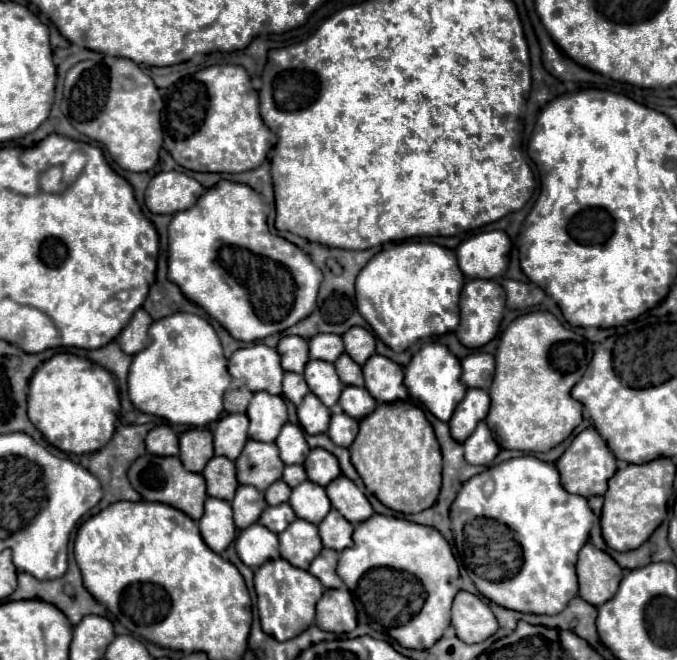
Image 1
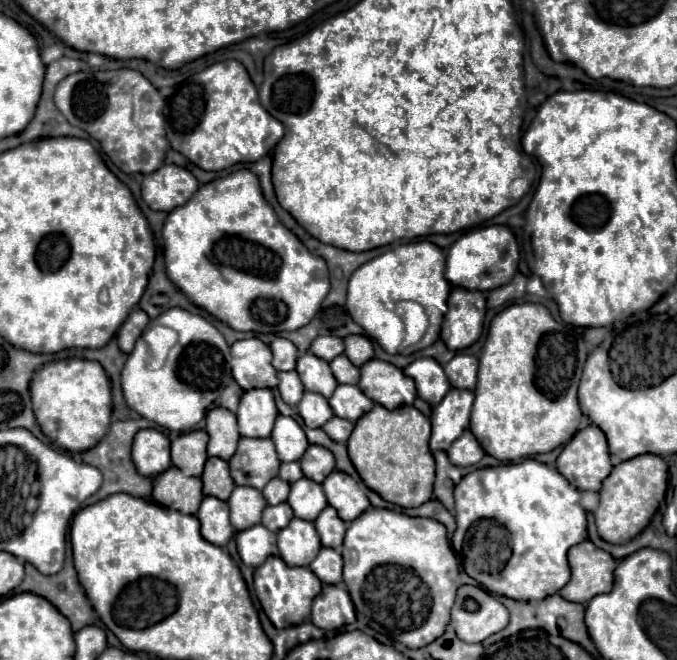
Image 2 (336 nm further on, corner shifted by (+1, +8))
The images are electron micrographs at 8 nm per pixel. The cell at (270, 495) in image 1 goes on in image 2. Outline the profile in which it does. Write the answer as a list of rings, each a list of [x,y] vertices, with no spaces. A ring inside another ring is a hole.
[[[272,478],[272,480],[264,486],[262,494],[264,494],[264,498],[266,498],[268,504],[286,502],[286,498],[288,498],[288,494],[290,494],[290,484],[284,482],[284,480],[280,480],[280,478]]]

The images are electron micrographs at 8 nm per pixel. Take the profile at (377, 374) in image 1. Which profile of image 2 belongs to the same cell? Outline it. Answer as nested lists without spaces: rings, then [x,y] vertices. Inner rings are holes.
[[[372,358],[360,368],[358,388],[376,404],[394,410],[404,404],[412,404],[416,398],[416,386],[400,368],[390,362]]]

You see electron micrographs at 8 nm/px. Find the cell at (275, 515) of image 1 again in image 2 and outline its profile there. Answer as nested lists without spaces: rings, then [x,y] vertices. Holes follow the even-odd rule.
[[[282,502],[282,504],[276,504],[276,506],[266,506],[264,508],[264,514],[262,514],[262,524],[272,530],[272,532],[278,532],[282,530],[284,526],[288,526],[288,522],[294,518],[292,514],[292,508]]]

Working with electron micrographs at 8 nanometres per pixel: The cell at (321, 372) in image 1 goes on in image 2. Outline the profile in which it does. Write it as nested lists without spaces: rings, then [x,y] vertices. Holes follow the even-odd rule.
[[[304,352],[298,356],[296,372],[300,374],[300,380],[308,392],[322,394],[324,398],[330,398],[334,388],[338,386],[336,378],[330,370],[330,364],[322,358],[314,356],[312,352]]]

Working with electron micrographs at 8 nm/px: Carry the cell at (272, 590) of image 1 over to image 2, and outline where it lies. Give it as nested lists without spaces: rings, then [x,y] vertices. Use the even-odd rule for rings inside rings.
[[[270,556],[262,566],[254,570],[254,590],[272,624],[276,628],[288,628],[310,620],[312,600],[320,594],[322,582],[316,578],[316,574],[312,574],[312,570],[288,566],[280,556]]]

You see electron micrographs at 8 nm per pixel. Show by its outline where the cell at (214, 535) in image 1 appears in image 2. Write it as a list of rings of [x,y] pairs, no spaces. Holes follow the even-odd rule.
[[[206,496],[196,516],[200,520],[200,534],[208,542],[216,546],[226,546],[226,542],[234,536],[234,526],[230,524],[230,510],[226,502]]]

